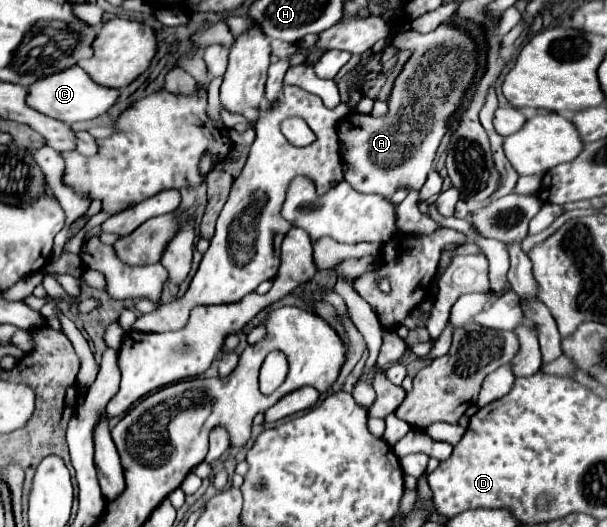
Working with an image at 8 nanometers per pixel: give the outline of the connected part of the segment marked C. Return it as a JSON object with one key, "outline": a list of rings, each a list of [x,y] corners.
{"outline":[[[72,65],[70,69],[64,69],[62,73],[54,73],[50,77],[44,77],[42,81],[36,81],[34,85],[30,85],[28,95],[26,95],[26,105],[30,105],[30,109],[34,109],[38,113],[56,117],[58,121],[76,123],[76,121],[88,121],[88,119],[94,119],[94,117],[106,113],[114,105],[116,97],[118,97],[116,89],[96,85],[94,81],[90,81],[90,77],[78,65]]]}

